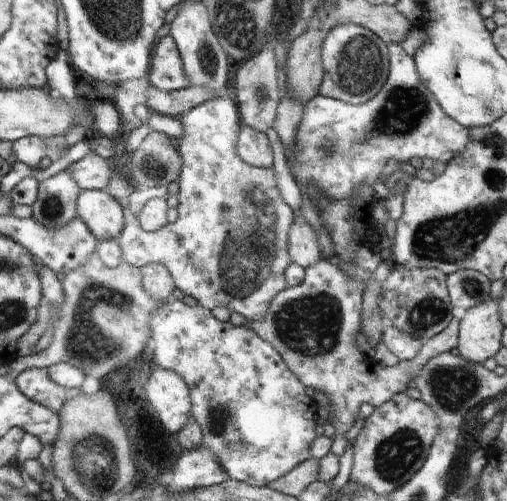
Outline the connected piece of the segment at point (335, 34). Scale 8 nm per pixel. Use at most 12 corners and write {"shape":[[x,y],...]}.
{"shape":[[355,23],[322,46],[317,94],[371,101],[389,78],[389,44]]}

